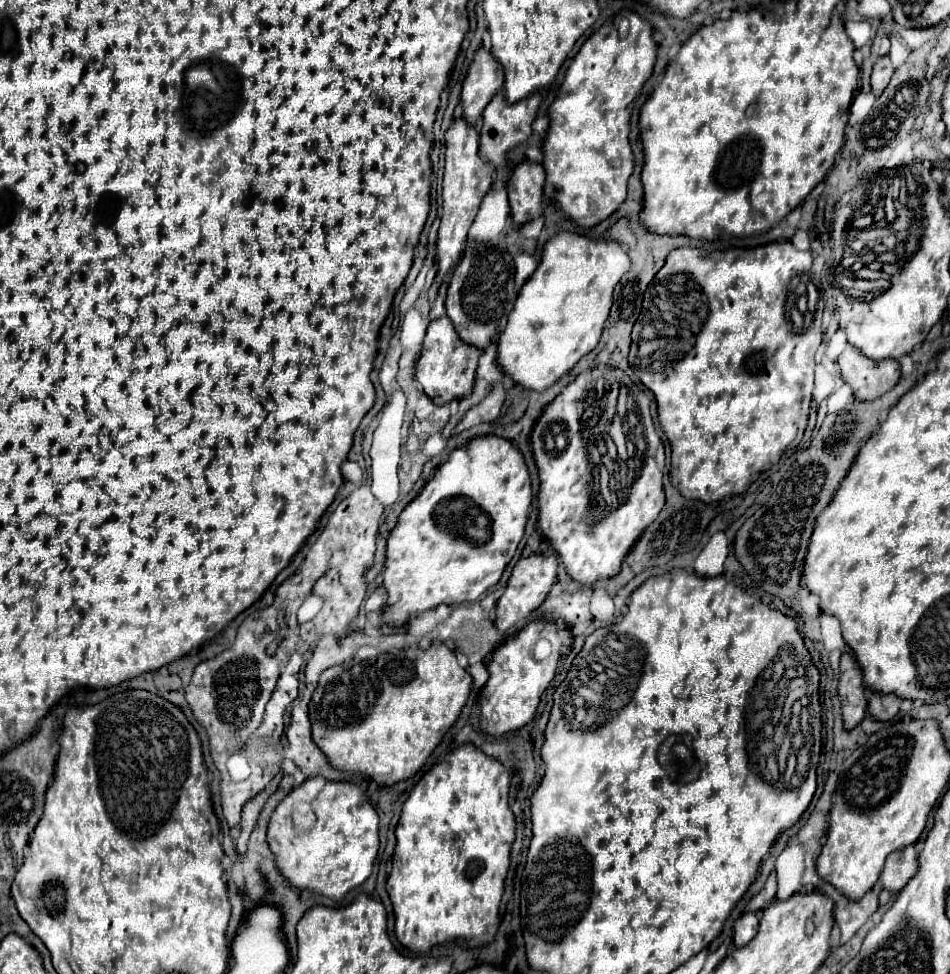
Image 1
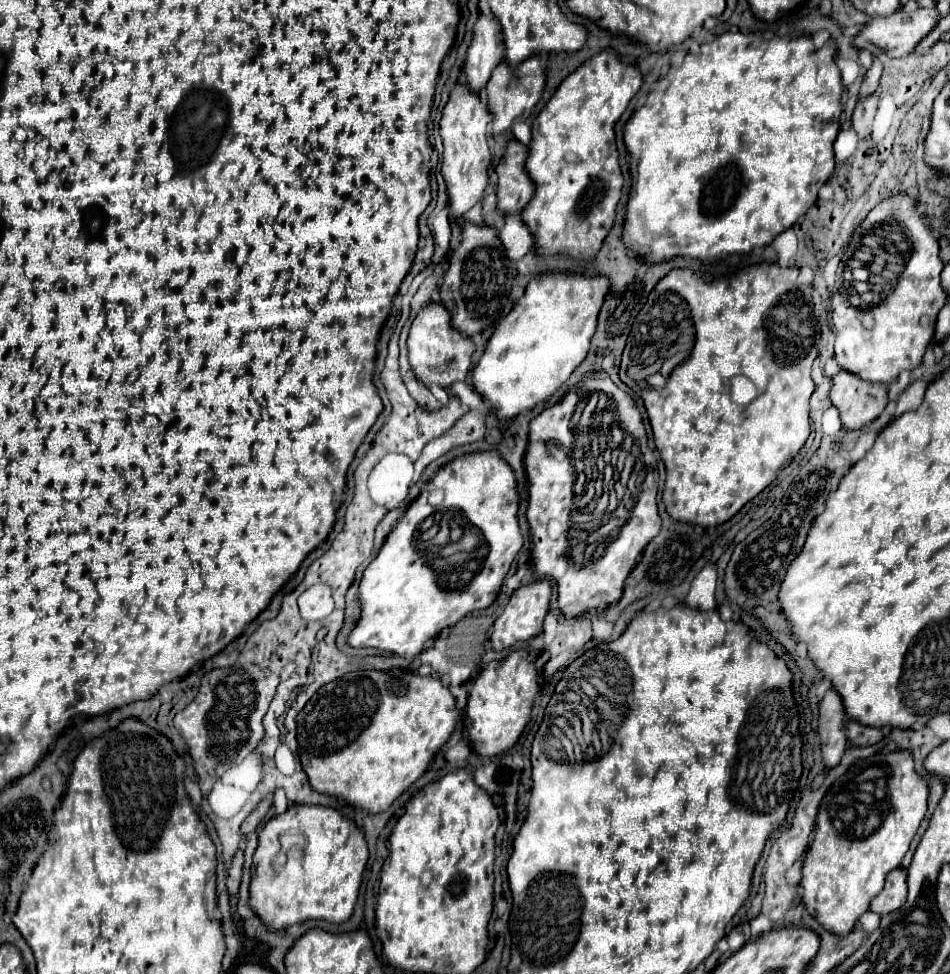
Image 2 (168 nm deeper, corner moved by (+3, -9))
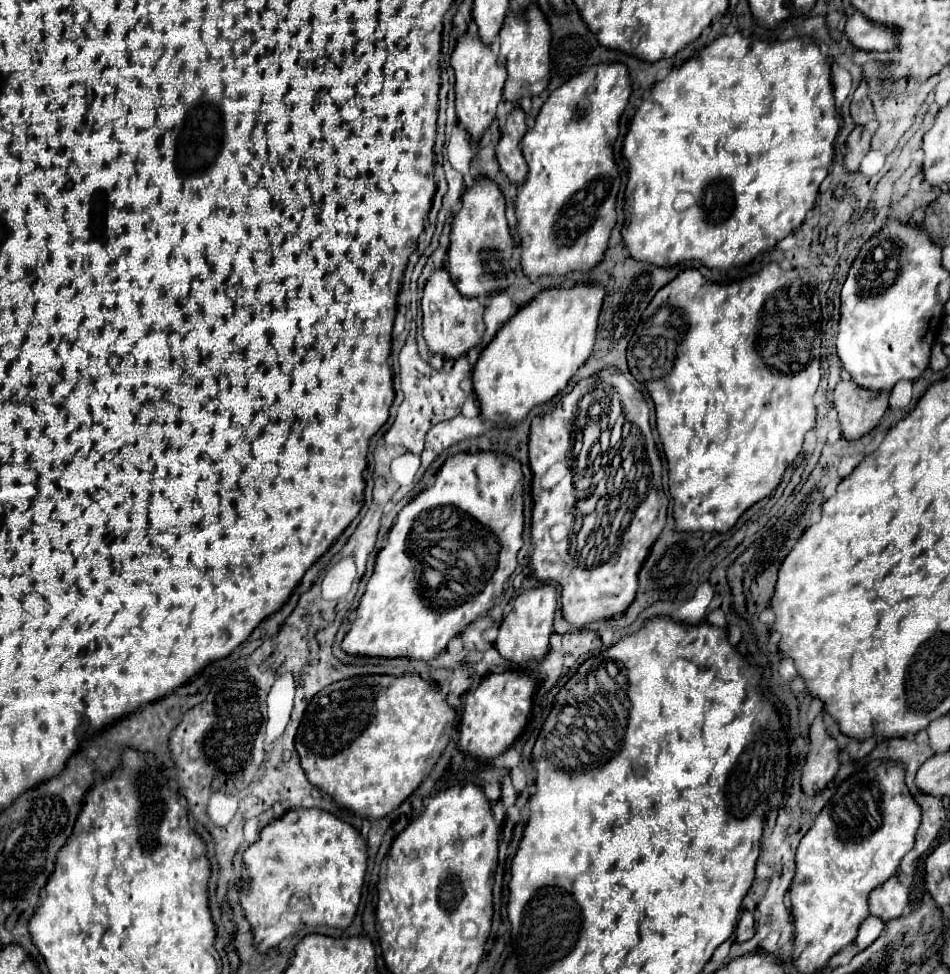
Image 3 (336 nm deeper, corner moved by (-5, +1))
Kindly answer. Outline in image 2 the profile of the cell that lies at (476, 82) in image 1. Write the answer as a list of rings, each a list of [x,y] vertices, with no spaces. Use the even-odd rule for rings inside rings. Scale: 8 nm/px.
[[[480,13],[476,25],[474,25],[474,37],[468,47],[464,73],[468,79],[468,85],[474,91],[480,91],[494,67],[504,59],[504,35],[500,35],[500,23],[496,23],[494,15]]]

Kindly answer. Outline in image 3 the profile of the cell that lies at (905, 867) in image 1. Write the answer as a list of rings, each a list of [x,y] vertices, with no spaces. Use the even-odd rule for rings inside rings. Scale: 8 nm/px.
[[[896,875],[870,893],[870,915],[884,921],[906,913],[910,903],[910,887],[904,885]]]

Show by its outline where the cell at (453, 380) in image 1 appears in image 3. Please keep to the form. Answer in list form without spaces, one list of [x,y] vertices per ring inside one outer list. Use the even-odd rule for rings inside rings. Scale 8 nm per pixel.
[[[440,269],[432,273],[426,281],[424,295],[422,295],[422,335],[424,341],[430,349],[430,353],[442,355],[442,357],[462,357],[466,355],[472,347],[482,345],[484,341],[484,305],[482,301],[468,299],[456,291],[456,287],[450,281],[450,275]]]

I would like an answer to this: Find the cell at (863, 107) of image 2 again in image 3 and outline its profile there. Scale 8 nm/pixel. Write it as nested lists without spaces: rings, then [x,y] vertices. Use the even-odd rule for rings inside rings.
[[[878,121],[868,123],[868,125],[856,125],[854,127],[854,131],[850,133],[850,137],[846,141],[848,147],[850,147],[850,153],[844,159],[848,171],[856,171],[860,167],[860,161],[868,153],[870,141],[872,141],[872,135],[876,133],[876,129],[878,129]]]

